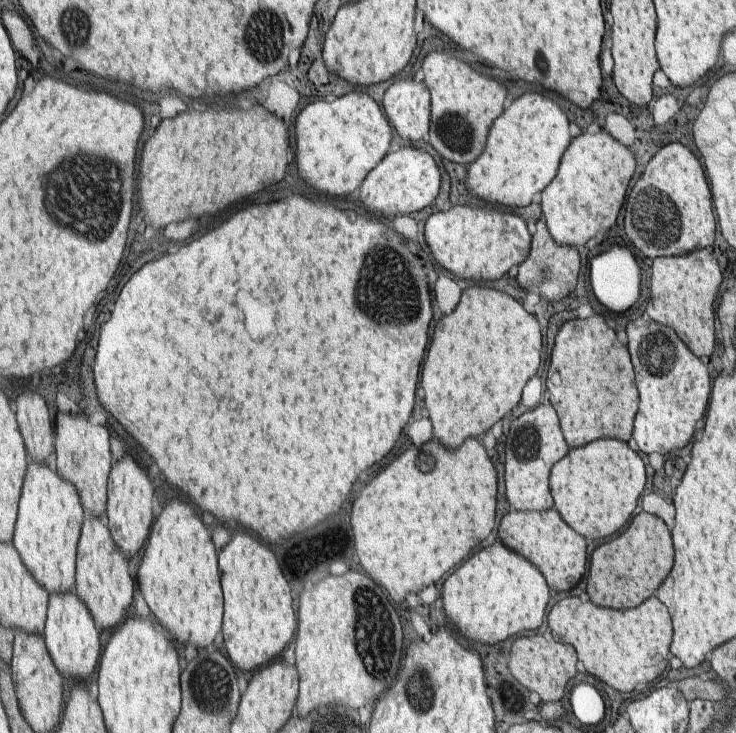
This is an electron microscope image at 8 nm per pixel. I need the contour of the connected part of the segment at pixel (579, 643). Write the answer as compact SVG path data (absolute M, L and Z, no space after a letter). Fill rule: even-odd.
M568 596L568 598L564 598L554 604L552 610L550 610L548 626L550 627L550 630L552 630L551 632L554 640L577 647L578 658L582 660L584 668L586 668L590 674L594 674L596 678L600 678L602 682L606 682L608 686L612 686L612 688L614 688L614 690L618 690L618 692L631 692L639 683L649 684L656 680L656 678L660 676L660 672L668 666L668 646L673 646L673 636L675 633L673 630L672 614L671 612L668 614L668 612L670 612L669 608L666 610L666 606L664 606L656 596L654 596L654 598L648 598L646 602L642 602L642 604L636 608L624 610L602 608L601 606L596 606L592 601L584 602L584 600L580 600L580 597Z

